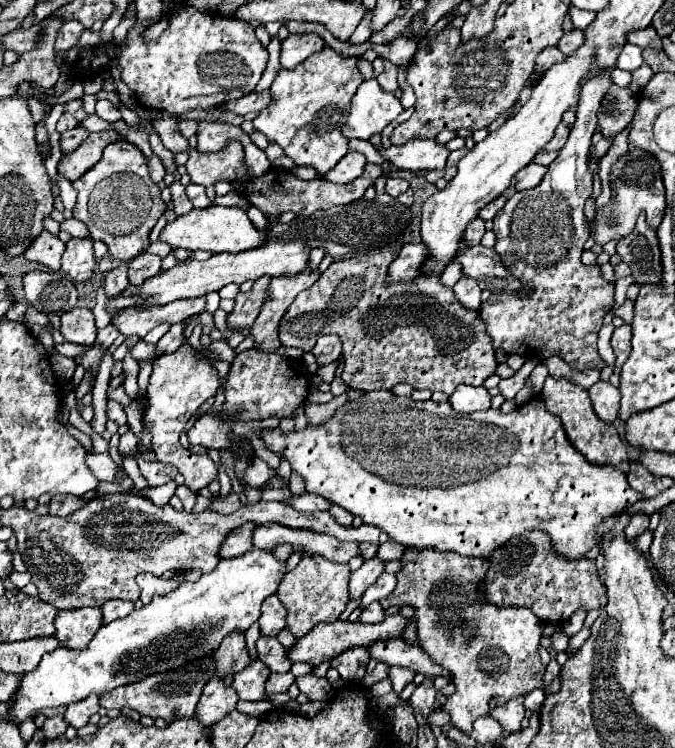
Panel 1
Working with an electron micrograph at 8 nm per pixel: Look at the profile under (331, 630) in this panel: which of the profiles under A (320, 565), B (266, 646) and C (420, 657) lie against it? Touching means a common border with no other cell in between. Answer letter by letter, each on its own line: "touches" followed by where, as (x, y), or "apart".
A: touches (316, 624)
B: touches (288, 658)
C: touches (384, 640)

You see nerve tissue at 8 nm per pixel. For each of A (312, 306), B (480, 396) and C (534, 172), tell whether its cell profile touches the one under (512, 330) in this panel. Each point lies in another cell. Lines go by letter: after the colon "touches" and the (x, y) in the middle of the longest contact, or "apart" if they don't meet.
A: touches (487, 332)
B: apart
C: touches (534, 186)

